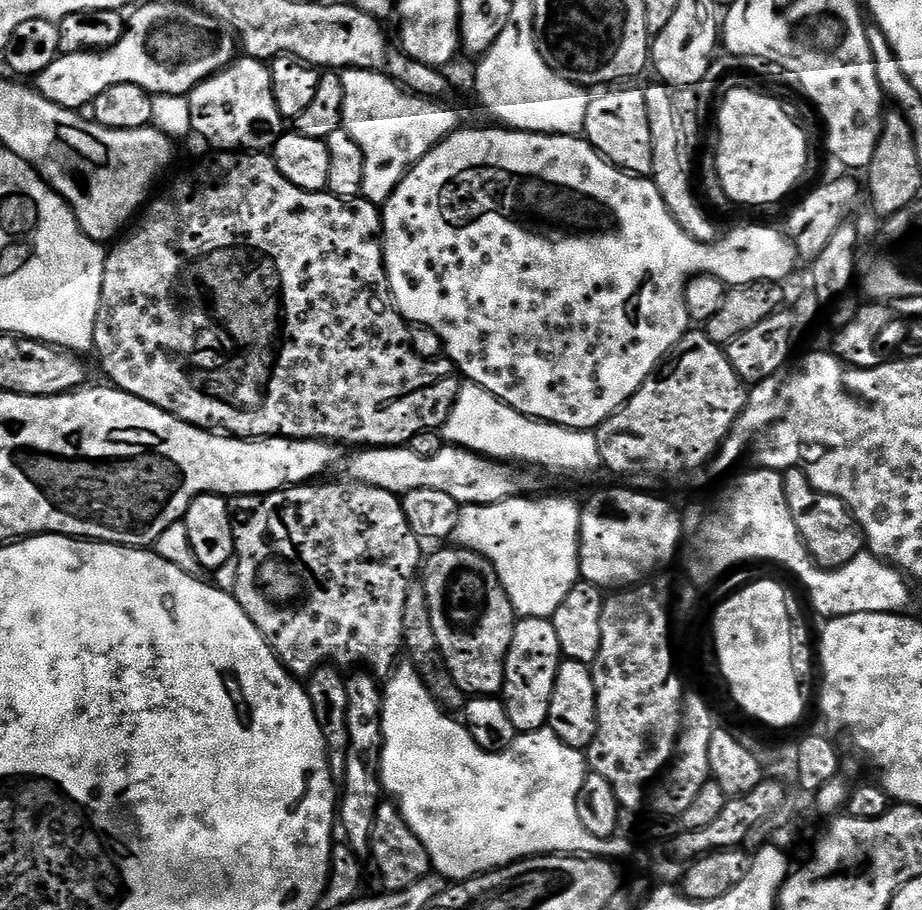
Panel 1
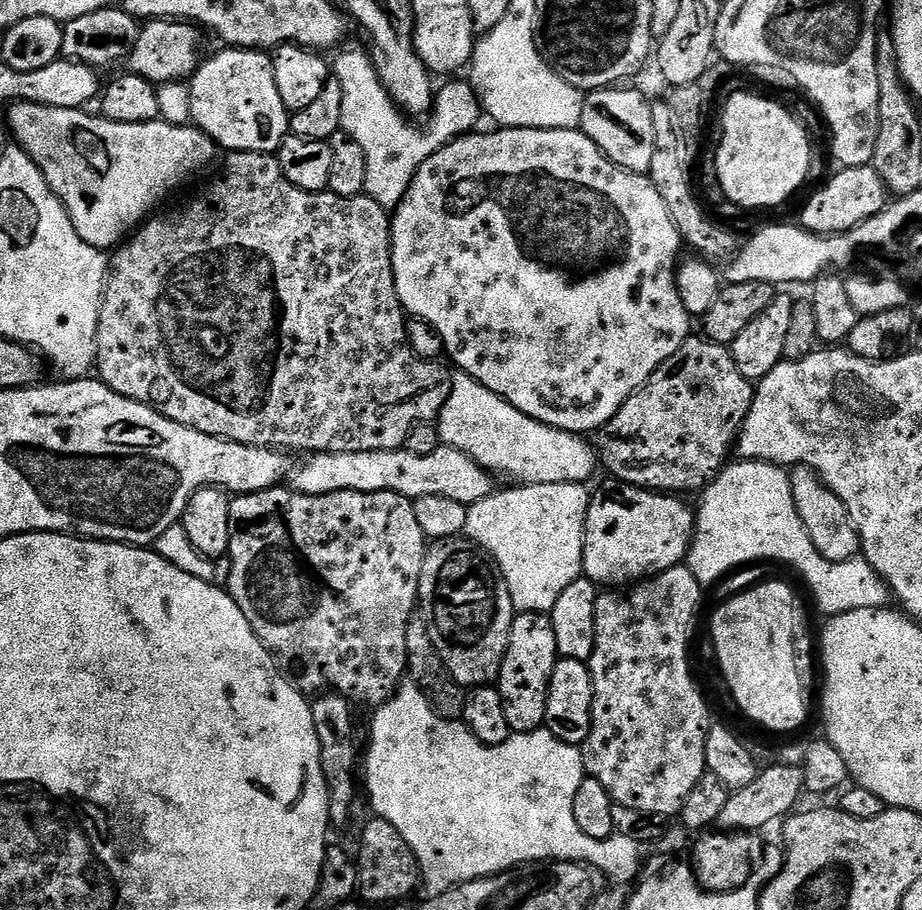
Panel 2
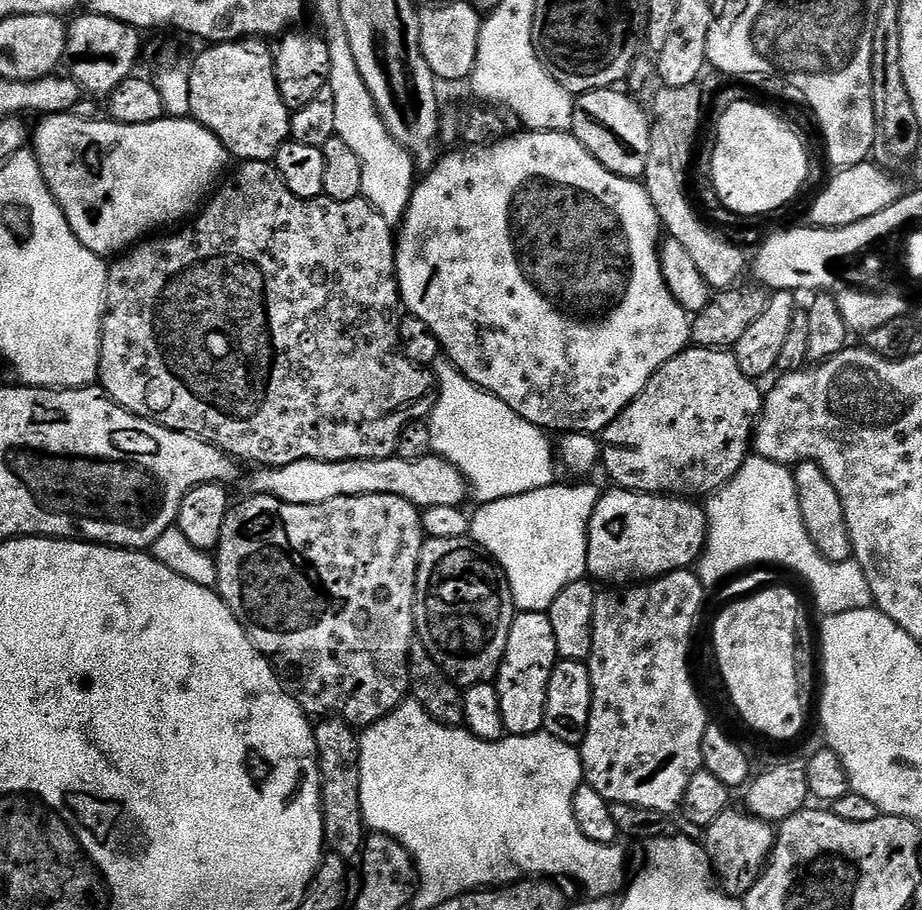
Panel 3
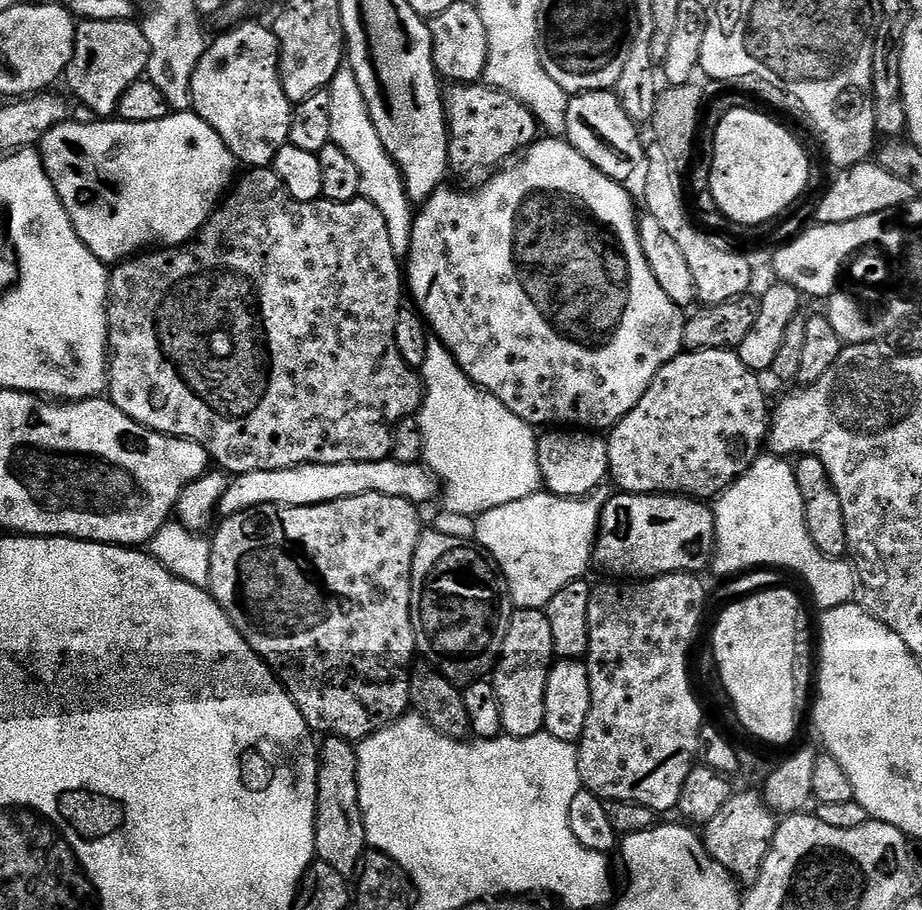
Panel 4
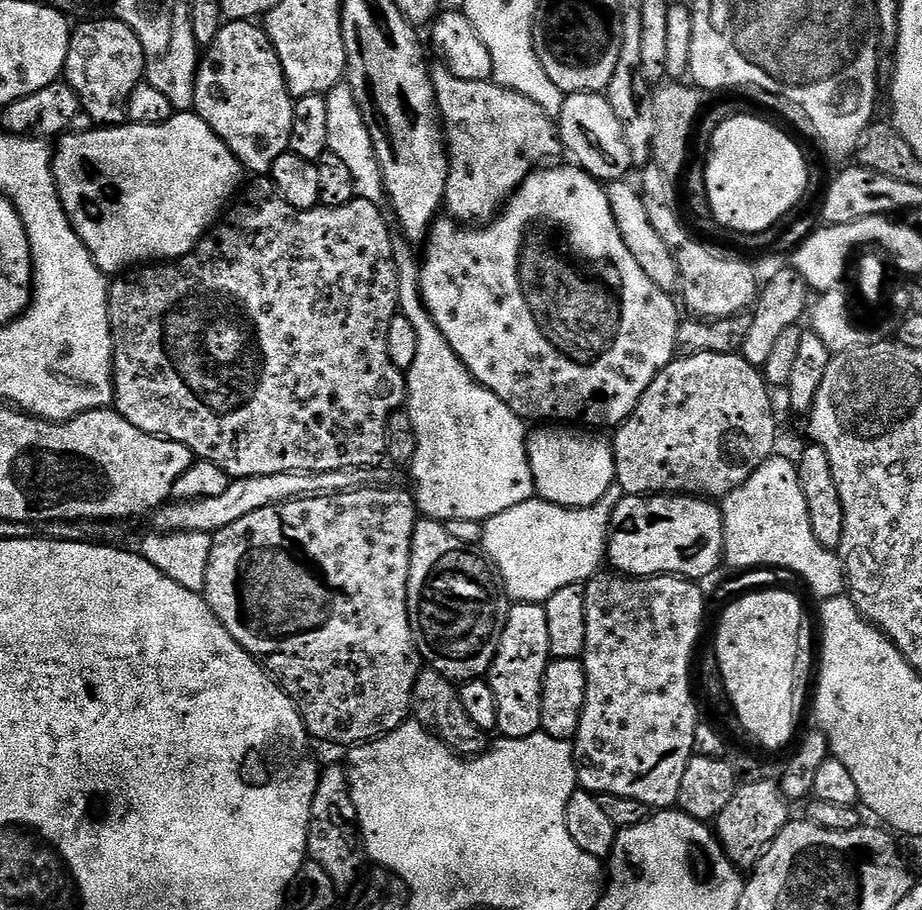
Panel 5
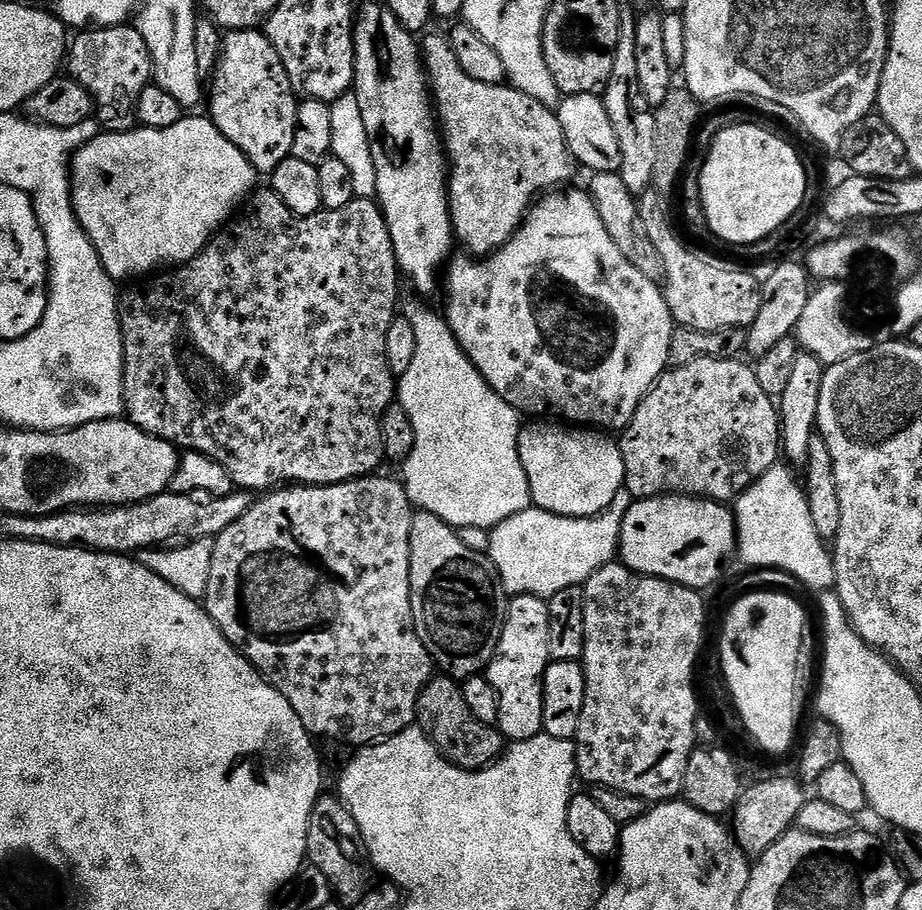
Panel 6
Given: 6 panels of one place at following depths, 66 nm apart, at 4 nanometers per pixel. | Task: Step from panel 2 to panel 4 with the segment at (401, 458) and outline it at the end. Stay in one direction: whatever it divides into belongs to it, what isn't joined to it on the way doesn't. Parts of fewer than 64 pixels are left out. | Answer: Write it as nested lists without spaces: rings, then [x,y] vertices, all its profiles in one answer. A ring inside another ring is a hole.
[[[394,459],[378,462],[342,462],[341,464],[299,464],[286,470],[254,470],[241,476],[233,475],[228,482],[226,494],[220,499],[221,517],[233,516],[258,506],[276,504],[278,506],[314,506],[334,502],[338,498],[354,498],[358,494],[390,494],[390,498],[406,498],[417,506],[425,506],[438,496],[438,481],[423,463],[407,464]]]

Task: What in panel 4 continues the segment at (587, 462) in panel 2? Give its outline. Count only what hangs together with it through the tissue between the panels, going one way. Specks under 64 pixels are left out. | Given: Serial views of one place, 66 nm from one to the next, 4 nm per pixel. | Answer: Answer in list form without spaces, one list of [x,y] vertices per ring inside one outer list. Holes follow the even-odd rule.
[[[435,338],[429,339],[426,362],[418,371],[424,386],[418,413],[424,439],[423,463],[442,485],[443,511],[479,518],[484,512],[506,506],[506,502],[518,502],[518,498],[530,498],[541,491],[538,432],[533,425],[506,410],[501,400],[478,388],[458,366],[450,350]]]

